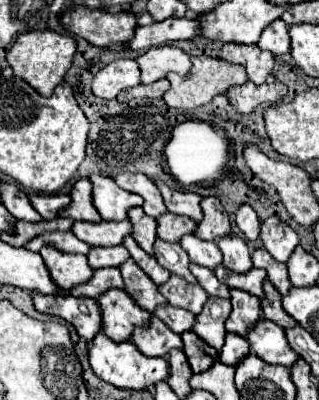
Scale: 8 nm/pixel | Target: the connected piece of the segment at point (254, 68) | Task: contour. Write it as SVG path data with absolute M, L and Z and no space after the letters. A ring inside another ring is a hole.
M228 42L222 46L222 58L246 66L248 78L254 84L264 84L274 68L274 56L260 50L256 44L236 44Z

